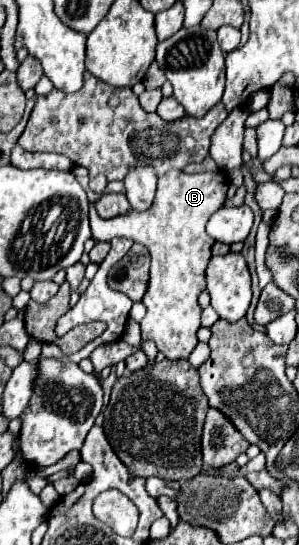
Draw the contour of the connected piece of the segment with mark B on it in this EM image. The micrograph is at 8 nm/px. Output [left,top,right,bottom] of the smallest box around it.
[89,170,229,368]

